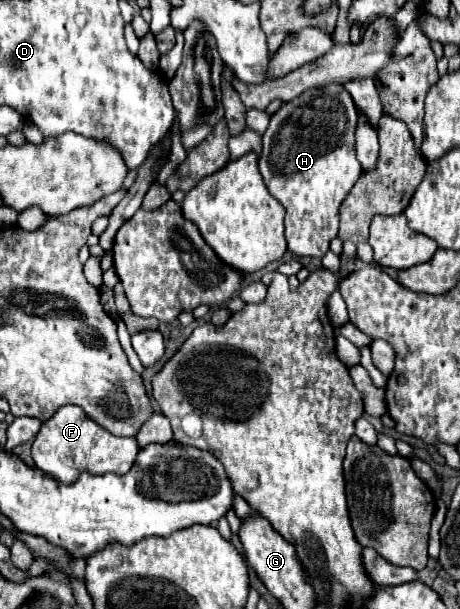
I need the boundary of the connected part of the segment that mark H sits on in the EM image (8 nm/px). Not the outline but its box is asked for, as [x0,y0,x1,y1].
[260,84,362,258]

